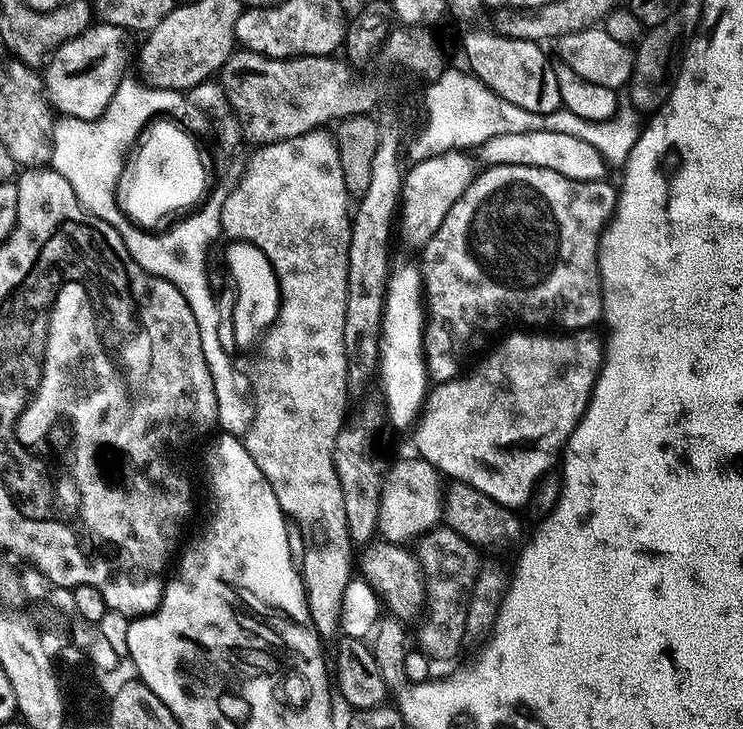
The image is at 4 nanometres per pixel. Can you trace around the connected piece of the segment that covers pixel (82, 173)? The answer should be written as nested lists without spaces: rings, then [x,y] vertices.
[[[126,78],[120,83],[114,98],[110,98],[106,110],[96,120],[78,120],[73,116],[57,119],[52,125],[50,164],[70,182],[85,213],[109,223],[122,236],[130,256],[141,267],[148,262],[148,238],[144,238],[144,233],[136,234],[132,230],[133,221],[118,206],[115,187],[119,175],[124,172],[124,159],[131,152],[142,126],[150,119],[176,114],[172,112],[183,106],[186,96],[169,88],[153,91],[149,85],[136,80]]]

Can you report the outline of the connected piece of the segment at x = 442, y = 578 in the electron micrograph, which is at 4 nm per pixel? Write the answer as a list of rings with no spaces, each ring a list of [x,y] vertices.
[[[437,526],[431,532],[425,532],[415,544],[414,555],[420,561],[426,593],[426,615],[419,625],[421,628],[418,648],[433,661],[448,660],[452,652],[466,644],[466,610],[470,594],[474,590],[476,573],[482,567],[482,560],[476,557],[476,545],[447,526]]]

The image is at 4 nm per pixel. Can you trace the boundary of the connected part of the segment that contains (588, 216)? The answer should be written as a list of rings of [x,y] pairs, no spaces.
[[[494,164],[485,167],[472,179],[472,184],[450,206],[450,214],[442,218],[442,226],[422,249],[424,257],[418,260],[420,275],[424,278],[424,302],[426,323],[424,325],[424,361],[428,367],[429,381],[444,384],[454,380],[465,371],[464,363],[491,338],[495,332],[503,333],[509,326],[544,326],[553,324],[556,330],[588,330],[592,324],[600,324],[604,315],[604,293],[600,290],[600,237],[616,210],[617,189],[603,180],[571,180],[554,170],[521,164]]]

